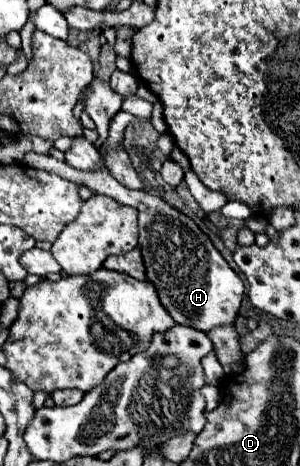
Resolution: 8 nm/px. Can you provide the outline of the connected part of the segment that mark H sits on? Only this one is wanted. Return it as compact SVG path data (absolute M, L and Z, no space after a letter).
M118 112L110 120L110 130L108 138L102 142L100 158L102 158L102 168L96 170L76 170L64 160L56 160L46 154L34 154L28 152L24 156L24 164L30 168L40 168L46 172L52 172L56 176L62 176L64 180L70 180L78 186L86 186L94 194L104 194L110 196L122 204L134 206L138 210L138 226L140 226L140 252L144 258L146 266L146 276L154 284L160 304L166 308L166 312L174 318L176 324L180 326L190 326L200 332L210 332L216 326L232 326L238 308L242 302L244 294L244 284L238 278L238 274L228 266L228 262L222 258L222 254L214 248L212 240L198 228L198 224L164 202L160 196L142 192L142 190L130 190L122 186L118 180L112 178L110 170L104 164L104 154L112 150L122 150L122 140L124 140L124 128L136 120L128 112Z

